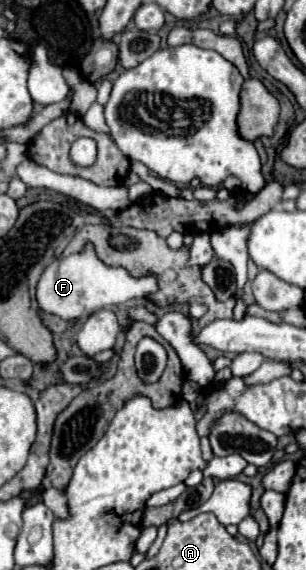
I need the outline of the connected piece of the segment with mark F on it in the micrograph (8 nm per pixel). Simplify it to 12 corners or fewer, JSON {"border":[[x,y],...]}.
{"border":[[93,248],[55,260],[41,310],[65,320],[155,292],[153,276],[105,266]]}

